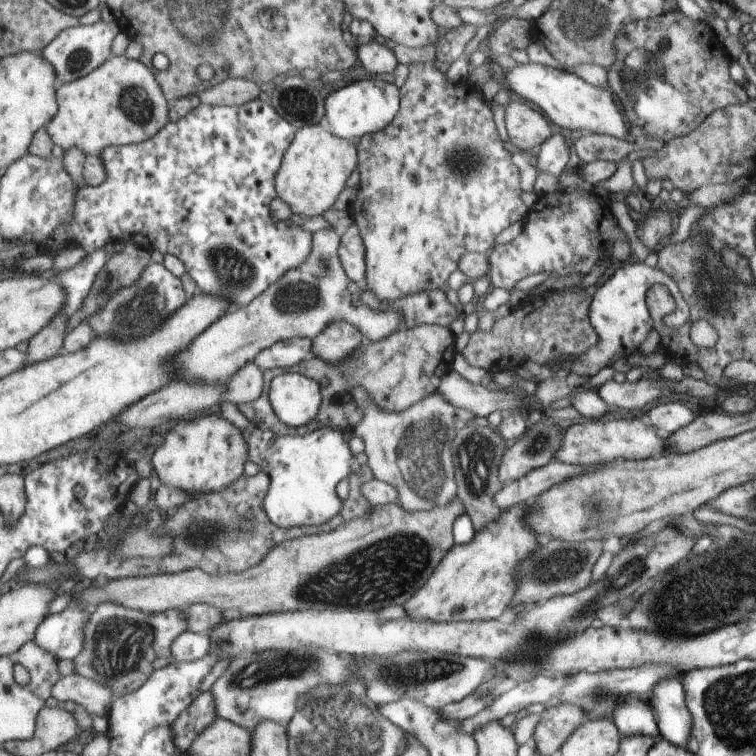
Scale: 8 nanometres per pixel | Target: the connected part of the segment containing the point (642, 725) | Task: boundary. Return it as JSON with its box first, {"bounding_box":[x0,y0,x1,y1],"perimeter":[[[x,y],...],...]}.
{"bounding_box":[613,695,659,740],"perimeter":[[[627,695],[614,710],[613,721],[623,734],[628,736],[648,736],[659,740],[659,729],[654,711],[645,698],[638,695]]]}

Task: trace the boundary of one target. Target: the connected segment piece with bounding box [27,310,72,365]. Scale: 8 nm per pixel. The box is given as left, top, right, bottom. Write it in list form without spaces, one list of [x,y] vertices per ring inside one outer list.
[[[62,310],[51,324],[48,324],[40,334],[36,334],[29,342],[27,354],[28,365],[34,365],[44,360],[50,360],[61,355],[66,339],[66,326],[72,316],[66,316]]]

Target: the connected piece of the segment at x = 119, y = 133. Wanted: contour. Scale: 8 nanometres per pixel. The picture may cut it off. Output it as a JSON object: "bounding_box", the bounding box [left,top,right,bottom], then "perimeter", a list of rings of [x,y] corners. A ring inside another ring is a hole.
{"bounding_box":[48,55,169,157],"perimeter":[[[115,55],[92,74],[59,88],[60,112],[48,128],[55,144],[66,152],[80,147],[88,156],[96,157],[111,146],[135,145],[154,138],[169,124],[166,99],[147,63]]]}

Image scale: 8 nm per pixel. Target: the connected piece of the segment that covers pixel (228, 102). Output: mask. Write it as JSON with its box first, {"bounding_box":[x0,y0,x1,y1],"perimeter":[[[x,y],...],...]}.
{"bounding_box":[199,77,261,106],"perimeter":[[[224,77],[220,83],[199,95],[201,103],[222,106],[240,106],[258,99],[261,87],[247,78]]]}

